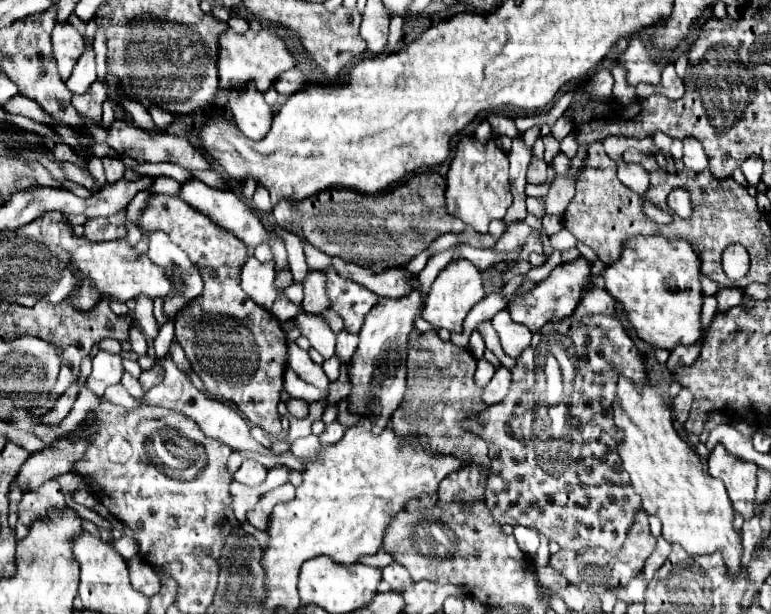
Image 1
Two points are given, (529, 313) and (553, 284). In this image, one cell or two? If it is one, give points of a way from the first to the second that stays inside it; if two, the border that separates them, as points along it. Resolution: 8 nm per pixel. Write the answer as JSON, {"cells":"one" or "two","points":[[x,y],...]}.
{"cells":"one","points":[[535,312]]}

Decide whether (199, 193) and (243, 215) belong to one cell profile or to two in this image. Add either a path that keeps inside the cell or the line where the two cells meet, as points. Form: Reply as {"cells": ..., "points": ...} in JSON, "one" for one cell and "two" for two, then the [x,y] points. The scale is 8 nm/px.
{"cells":"one","points":[[221,213]]}

